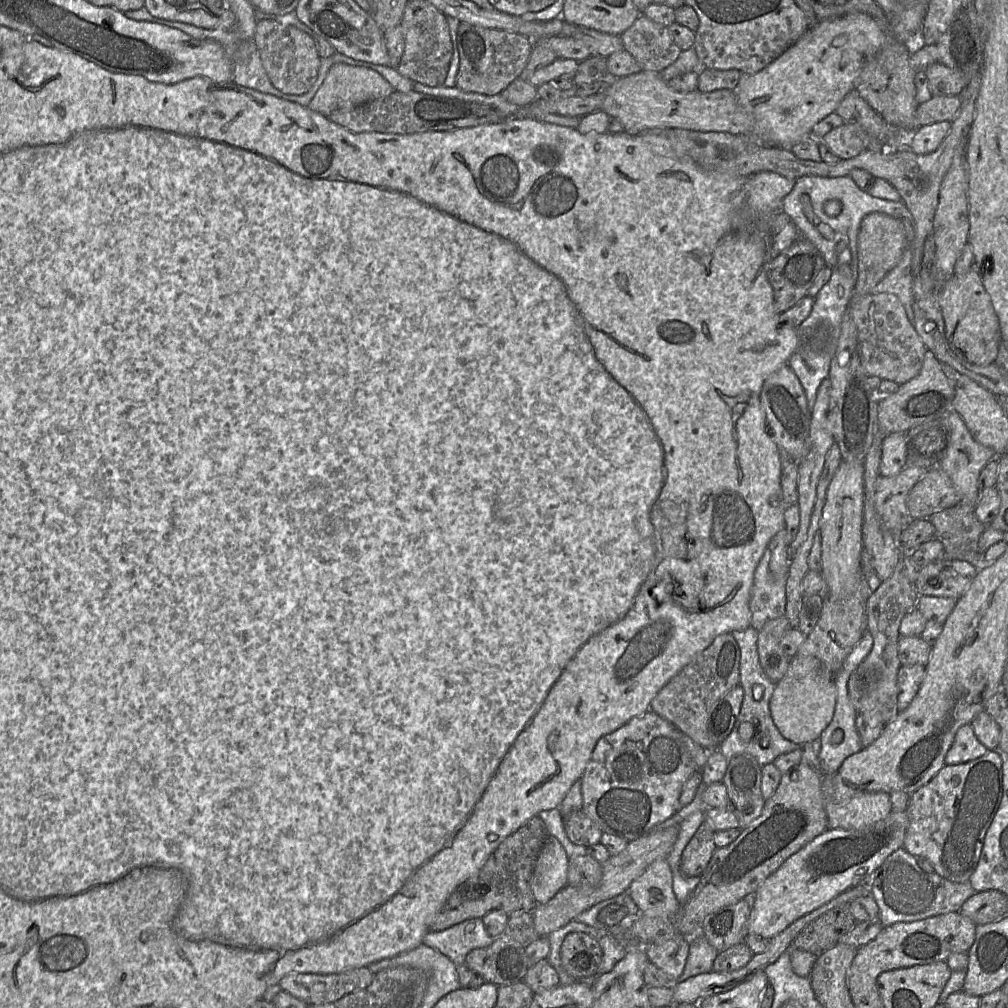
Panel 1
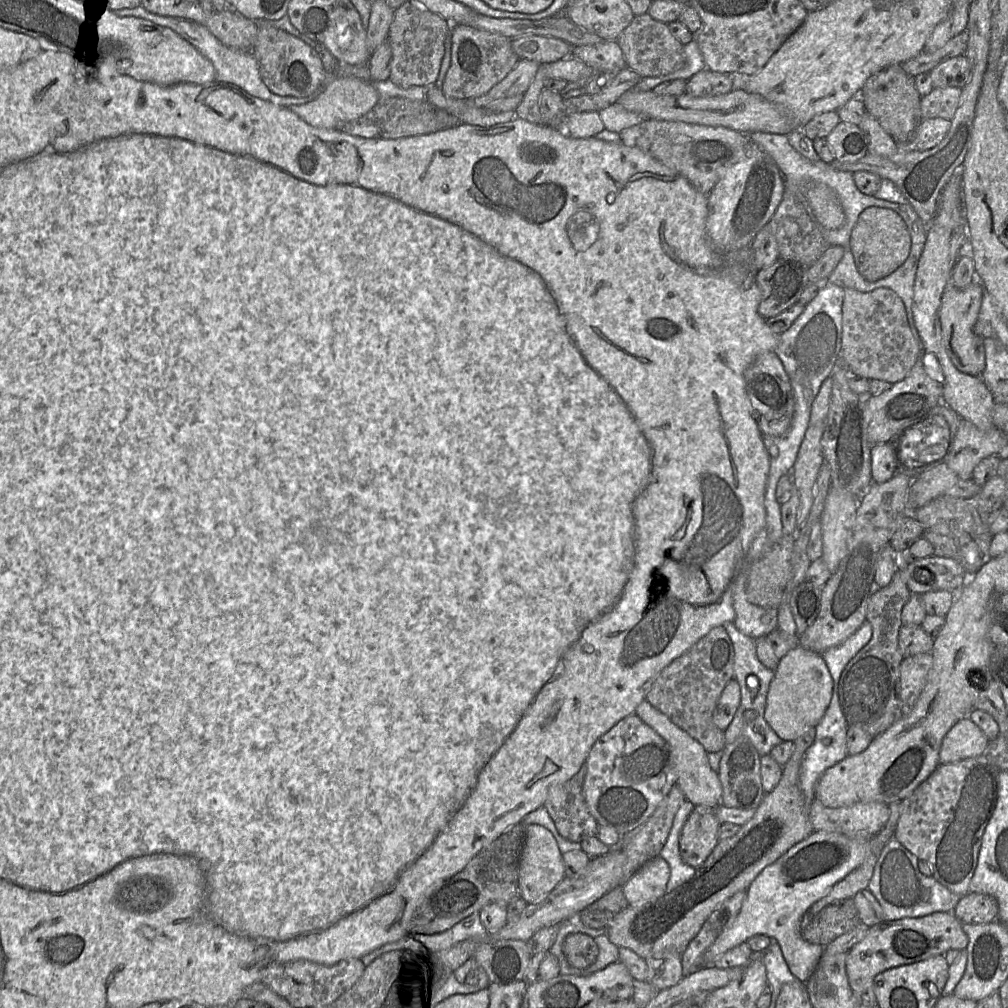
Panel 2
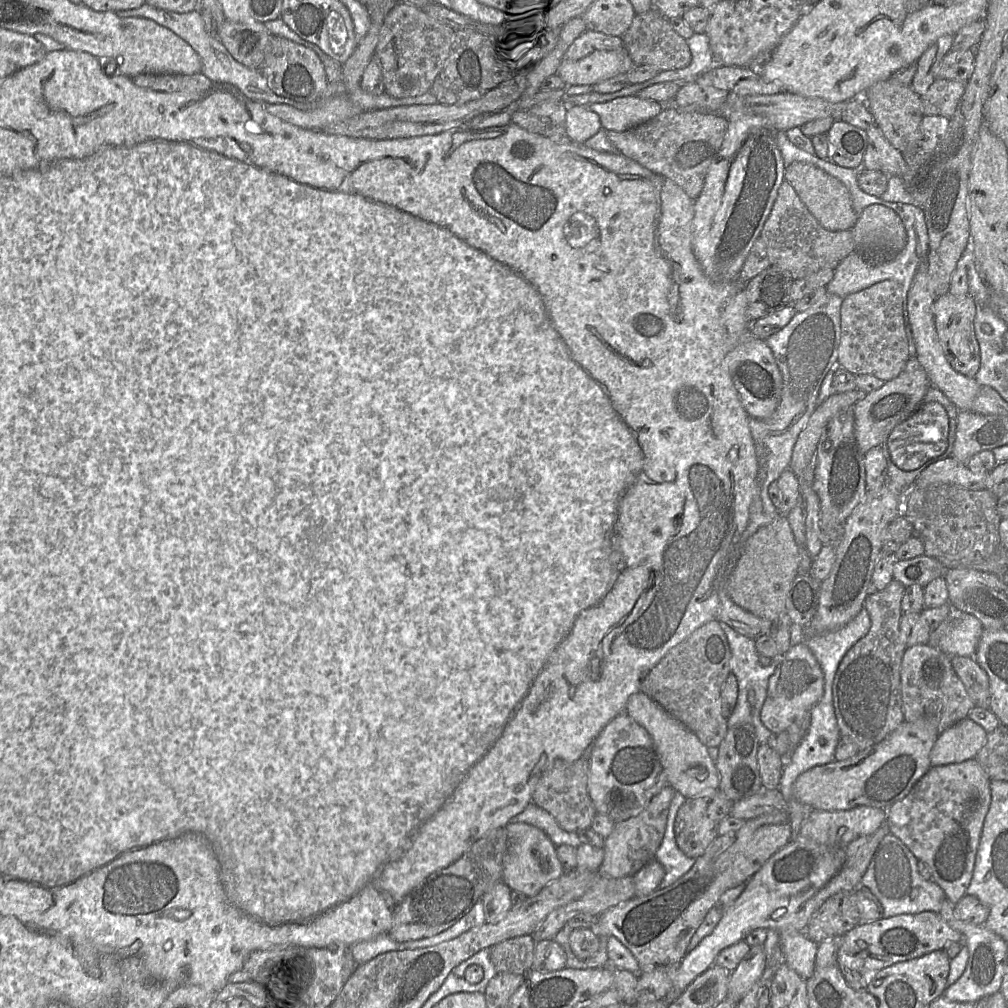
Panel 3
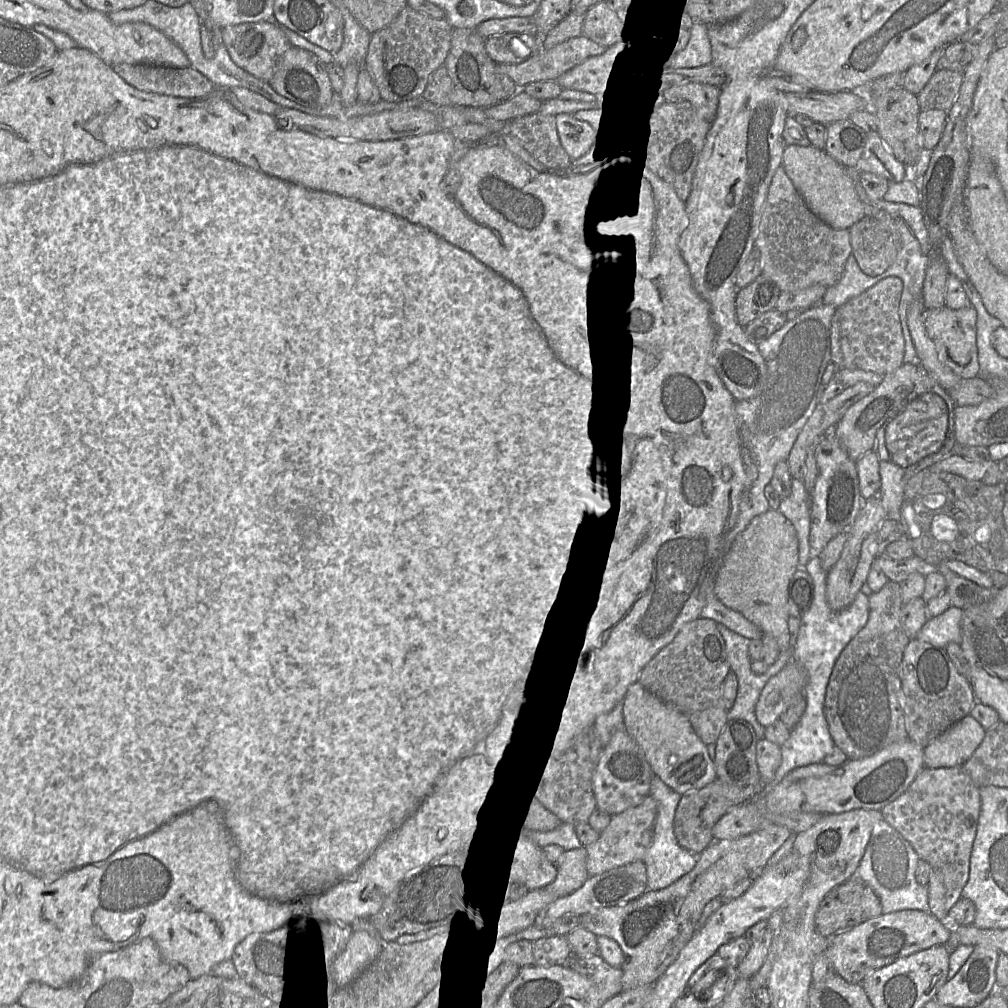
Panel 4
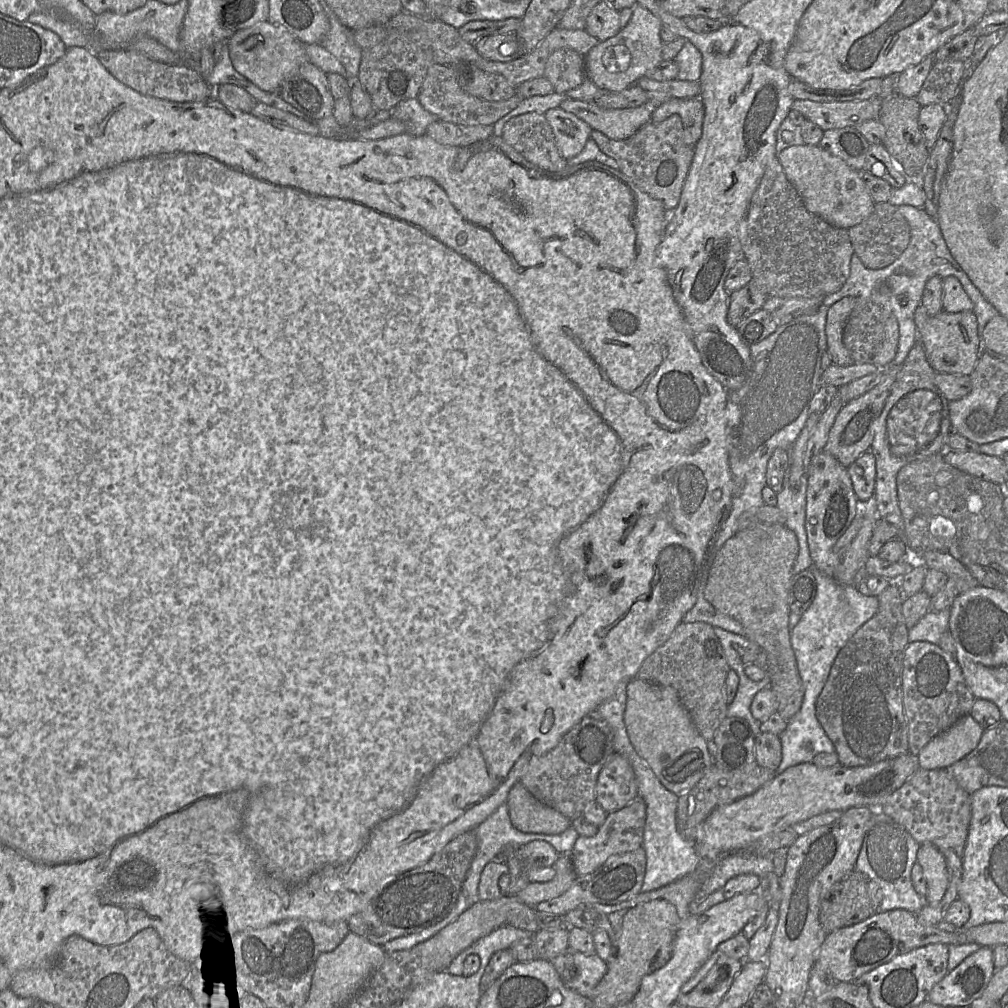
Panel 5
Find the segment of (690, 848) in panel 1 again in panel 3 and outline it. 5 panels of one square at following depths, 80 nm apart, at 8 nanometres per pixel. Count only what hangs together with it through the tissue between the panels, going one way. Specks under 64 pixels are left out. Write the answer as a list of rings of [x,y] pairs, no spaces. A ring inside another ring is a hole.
[[[719,789],[702,796],[687,798],[678,809],[674,832],[679,849],[697,859],[718,836],[719,823],[728,816],[734,801]]]

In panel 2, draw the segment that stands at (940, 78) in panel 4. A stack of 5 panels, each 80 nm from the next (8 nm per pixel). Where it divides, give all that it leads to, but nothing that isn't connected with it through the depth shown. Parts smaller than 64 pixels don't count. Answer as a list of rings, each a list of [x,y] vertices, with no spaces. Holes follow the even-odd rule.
[[[934,87],[928,95],[921,97],[922,120],[943,118],[951,121],[959,105],[961,92],[959,87]]]

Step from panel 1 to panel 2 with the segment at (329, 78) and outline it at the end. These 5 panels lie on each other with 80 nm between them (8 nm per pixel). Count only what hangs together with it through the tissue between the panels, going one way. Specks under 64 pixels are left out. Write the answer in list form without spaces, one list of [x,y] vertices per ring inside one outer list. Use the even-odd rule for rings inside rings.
[[[341,77],[329,83],[311,102],[288,106],[288,108],[311,126],[341,130],[346,123],[356,120],[372,110],[379,100],[380,95],[372,82],[355,77]]]

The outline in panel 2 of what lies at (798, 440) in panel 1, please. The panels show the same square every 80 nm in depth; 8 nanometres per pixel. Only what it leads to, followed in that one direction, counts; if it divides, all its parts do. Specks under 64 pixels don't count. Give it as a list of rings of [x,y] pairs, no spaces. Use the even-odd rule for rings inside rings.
[[[774,351],[760,354],[743,373],[752,416],[762,435],[779,437],[790,428],[794,412],[794,395],[790,379]]]

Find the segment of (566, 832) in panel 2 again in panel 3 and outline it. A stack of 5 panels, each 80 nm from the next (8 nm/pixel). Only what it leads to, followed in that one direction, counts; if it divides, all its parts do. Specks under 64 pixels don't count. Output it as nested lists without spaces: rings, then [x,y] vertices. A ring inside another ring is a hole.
[[[588,747],[573,762],[555,759],[552,768],[541,776],[533,791],[532,801],[534,804],[547,811],[558,825],[568,832],[577,832],[590,828],[593,817],[596,814],[595,807],[588,793],[591,748]]]

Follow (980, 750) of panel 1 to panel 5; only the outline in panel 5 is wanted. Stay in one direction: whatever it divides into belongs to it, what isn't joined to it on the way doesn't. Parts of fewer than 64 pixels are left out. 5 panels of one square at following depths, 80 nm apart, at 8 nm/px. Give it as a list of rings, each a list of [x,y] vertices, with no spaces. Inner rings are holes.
[[[967,714],[932,738],[919,752],[919,769],[947,768],[968,755],[978,745],[984,728]]]

